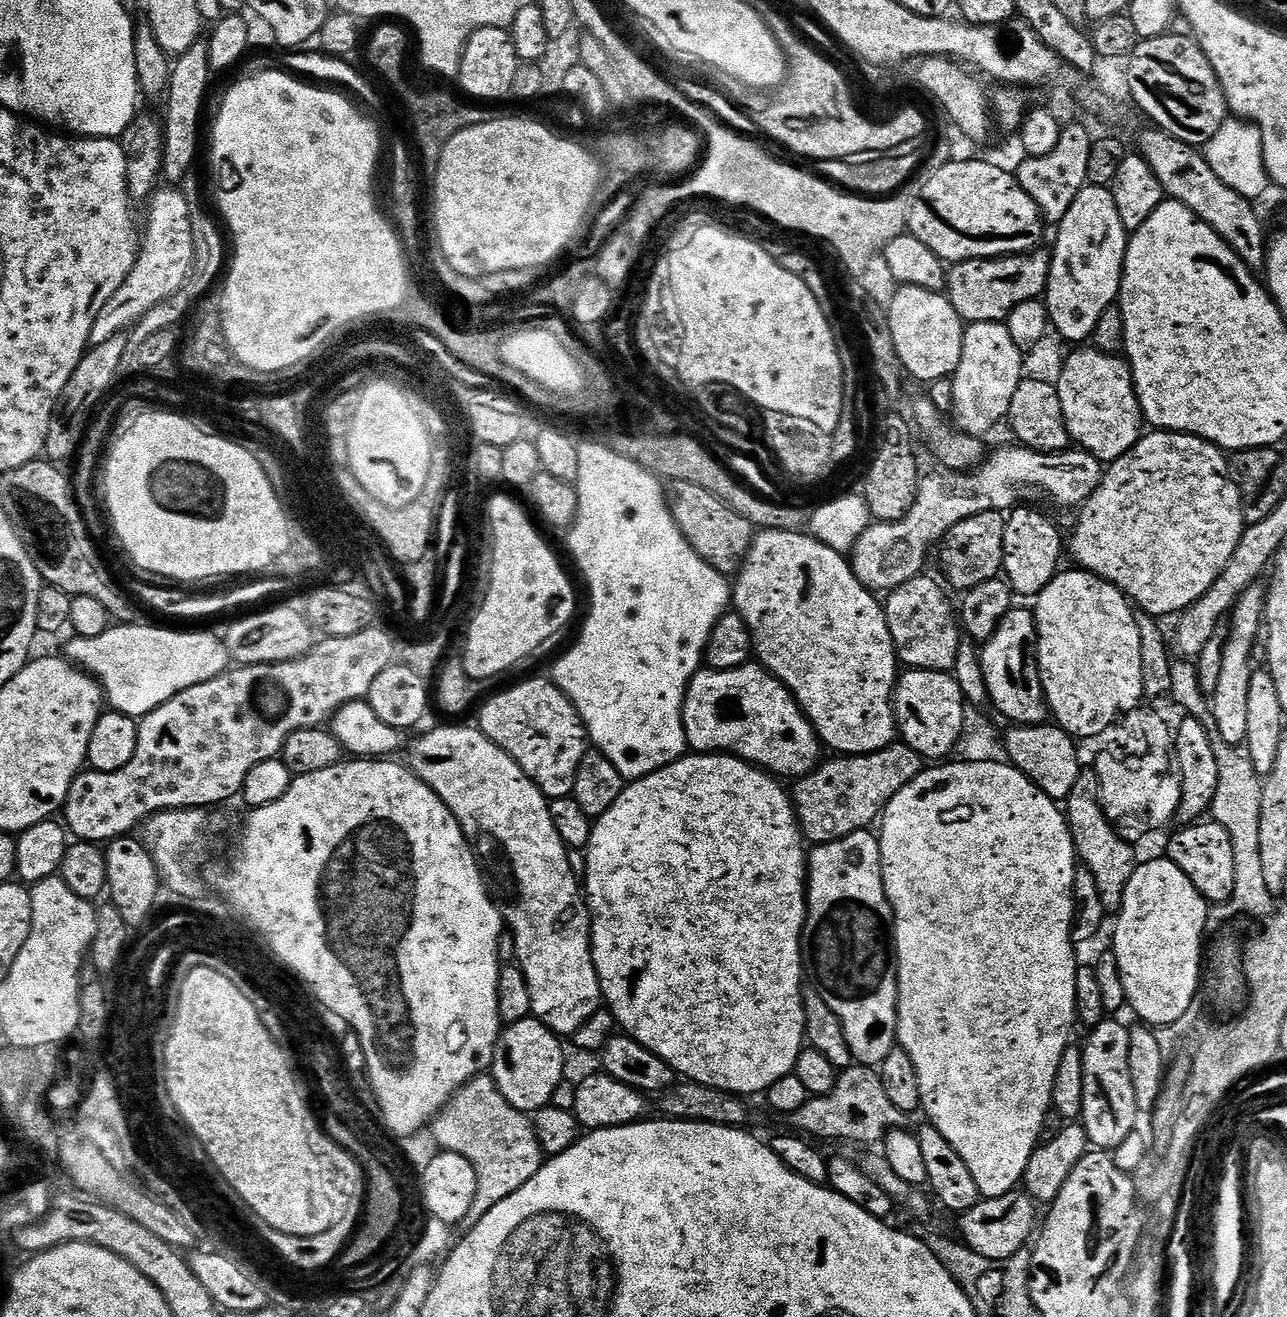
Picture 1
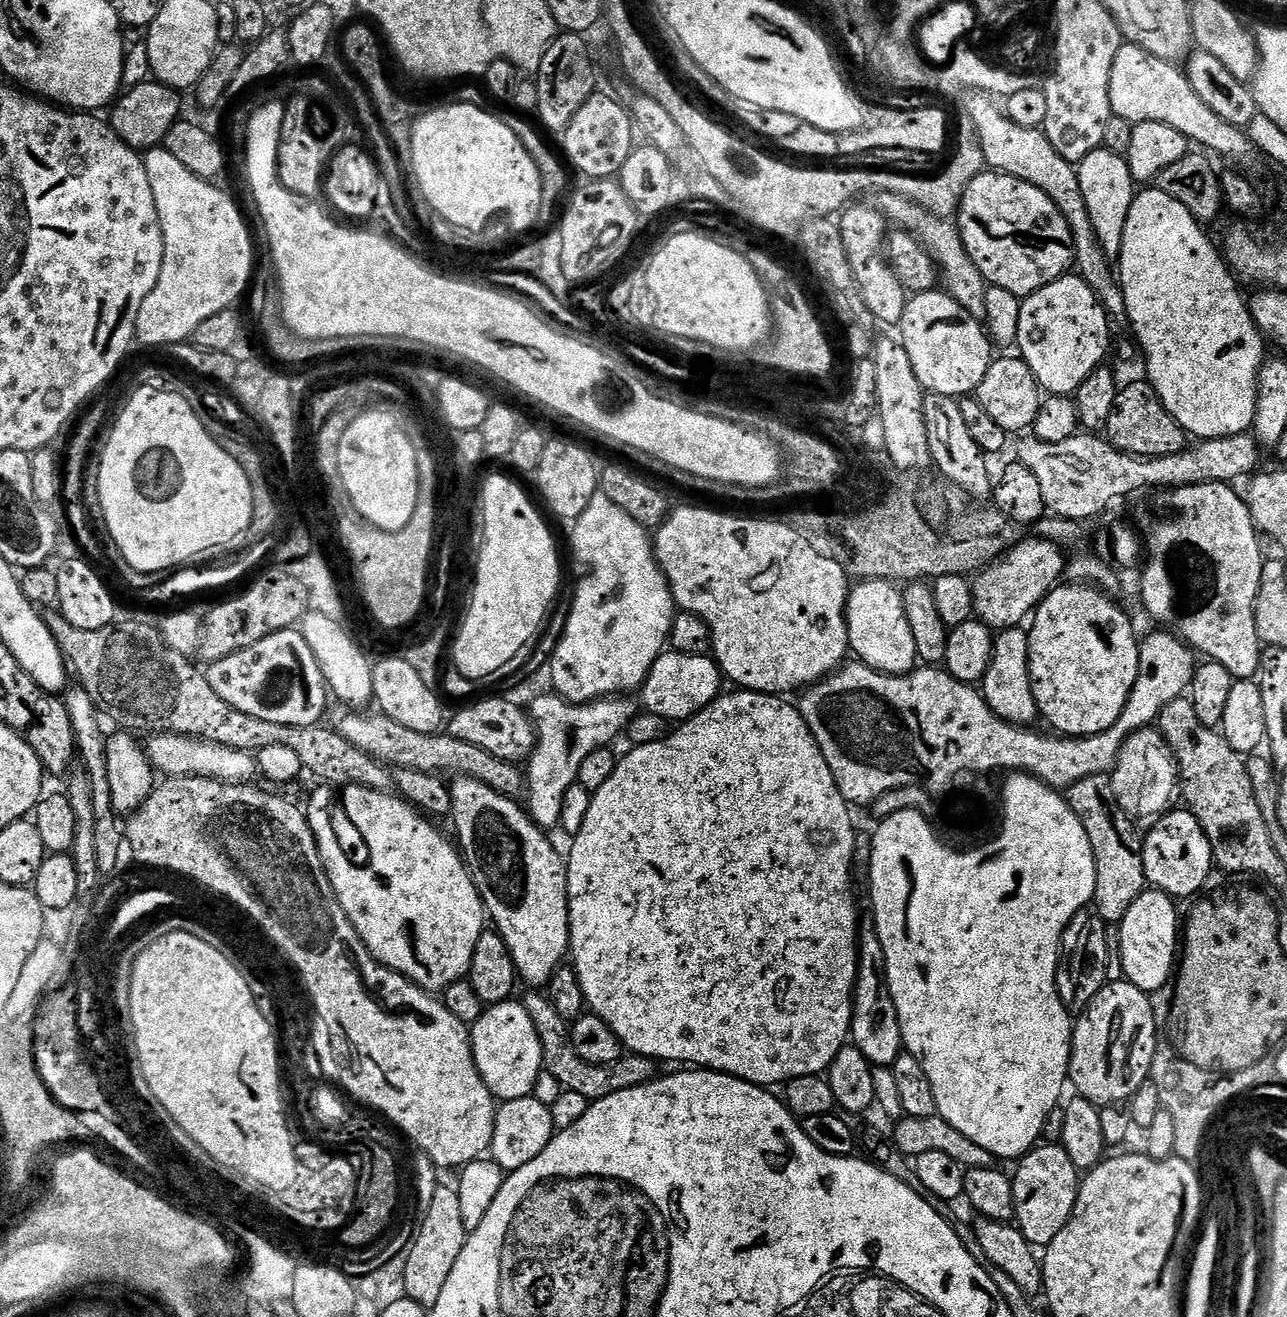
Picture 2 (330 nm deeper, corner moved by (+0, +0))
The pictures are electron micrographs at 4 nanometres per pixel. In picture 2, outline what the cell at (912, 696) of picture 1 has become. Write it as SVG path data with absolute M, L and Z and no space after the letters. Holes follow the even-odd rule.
M863 580L848 594L848 646L855 659L861 664L869 664L874 670L885 672L891 676L904 676L917 667L918 657L914 646L914 633L910 631L910 622L906 618L904 597L895 583L887 580Z

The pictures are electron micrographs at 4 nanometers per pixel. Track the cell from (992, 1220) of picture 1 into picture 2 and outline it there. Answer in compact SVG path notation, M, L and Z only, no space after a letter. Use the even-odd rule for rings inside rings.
M1041 1143L1023 1157L1015 1168L1016 1172L1014 1171L1012 1176L1016 1207L1014 1223L1033 1246L1046 1246L1054 1242L1054 1238L1058 1238L1062 1226L1066 1226L1074 1210L1082 1179L1081 1173L1074 1166L1074 1162L1070 1162L1070 1154L1066 1154L1060 1144Z

